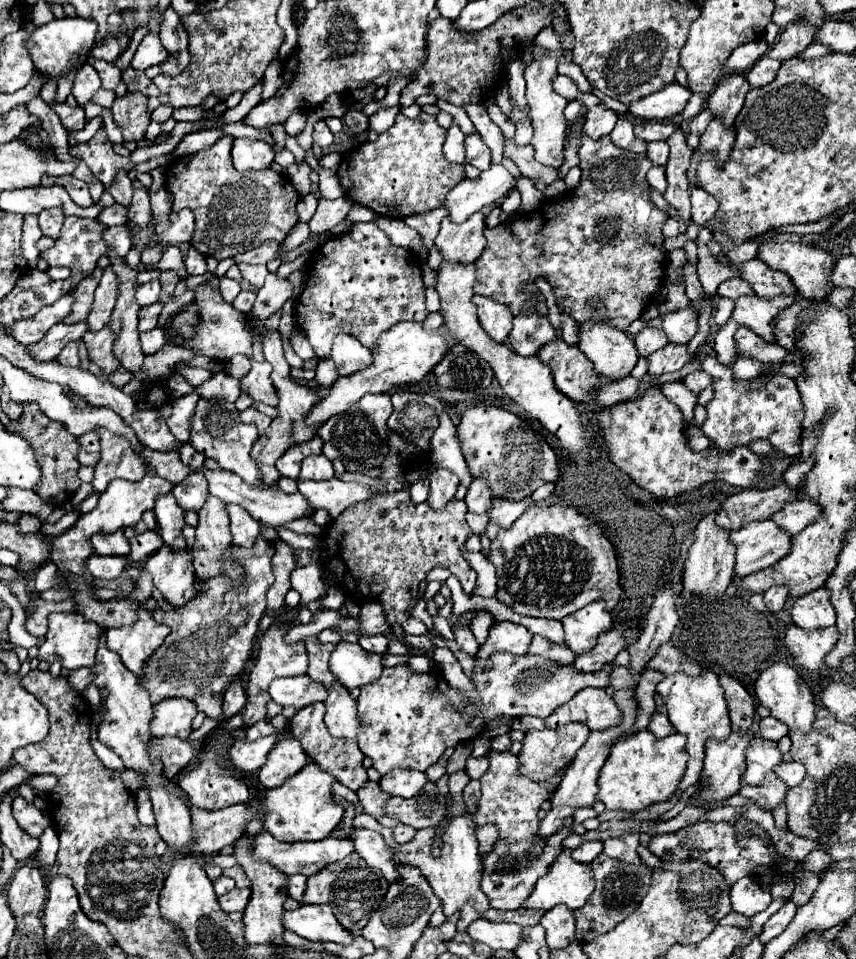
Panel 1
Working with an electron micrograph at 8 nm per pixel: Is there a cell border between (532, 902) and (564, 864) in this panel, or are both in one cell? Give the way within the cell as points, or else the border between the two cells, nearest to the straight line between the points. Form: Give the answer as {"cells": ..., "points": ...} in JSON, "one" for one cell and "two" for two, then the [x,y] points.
{"cells":"one","points":[[554,886]]}

